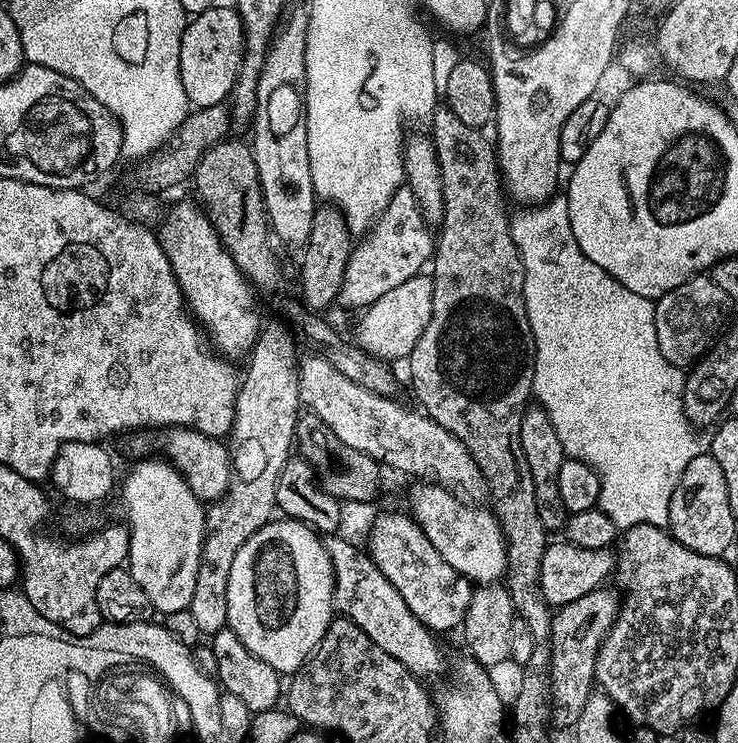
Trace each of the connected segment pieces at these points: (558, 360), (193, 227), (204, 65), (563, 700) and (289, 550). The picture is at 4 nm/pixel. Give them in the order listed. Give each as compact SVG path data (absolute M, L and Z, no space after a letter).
M557 194L551 200L528 206L523 209L520 217L511 221L512 237L522 254L524 263L524 301L526 314L530 322L530 330L536 347L536 361L534 362L534 382L532 390L539 407L546 410L550 422L554 422L554 430L558 430L558 438L562 438L565 457L586 462L600 476L601 493L606 494L606 511L615 522L617 529L623 530L630 526L649 524L662 529L668 527L670 514L670 498L674 494L674 486L678 486L678 478L682 478L682 470L690 462L690 458L698 458L709 451L710 444L707 439L692 433L693 421L688 419L684 412L684 378L685 373L676 368L665 356L658 346L658 334L654 326L656 317L655 303L642 294L634 294L634 290L626 290L622 282L618 282L598 262L590 262L586 254L582 254L582 246L578 246L578 238L574 238L574 230L570 226L567 195Z
M184 200L174 205L169 212L167 209L160 226L160 244L174 270L191 315L199 321L207 335L208 332L212 335L211 343L225 357L247 357L262 329L260 312L256 309L257 293L224 248L212 223L208 221L208 213L199 203L191 204Z
M213 6L195 13L187 21L180 36L180 77L182 90L186 90L186 98L193 109L223 104L231 97L232 87L244 65L245 51L244 23L235 7Z
M611 587L595 588L590 594L582 594L569 604L561 604L552 617L552 663L550 679L552 695L557 705L572 708L571 715L578 717L592 697L596 684L596 659L600 643L608 636L612 623L620 612L621 601Z
M273 519L253 534L234 557L226 591L227 627L231 628L250 654L270 662L278 673L294 673L316 651L334 619L336 572L332 569L327 543L321 533L300 520Z

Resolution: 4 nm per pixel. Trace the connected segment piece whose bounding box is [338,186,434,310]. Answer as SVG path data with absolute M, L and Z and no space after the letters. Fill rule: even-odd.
M401 186L393 194L384 211L361 240L364 241L361 244L359 241L348 257L338 297L339 303L344 303L348 308L367 309L368 305L378 302L386 290L394 290L394 286L402 286L406 278L421 275L434 256L433 229L426 226L418 202L407 186Z

